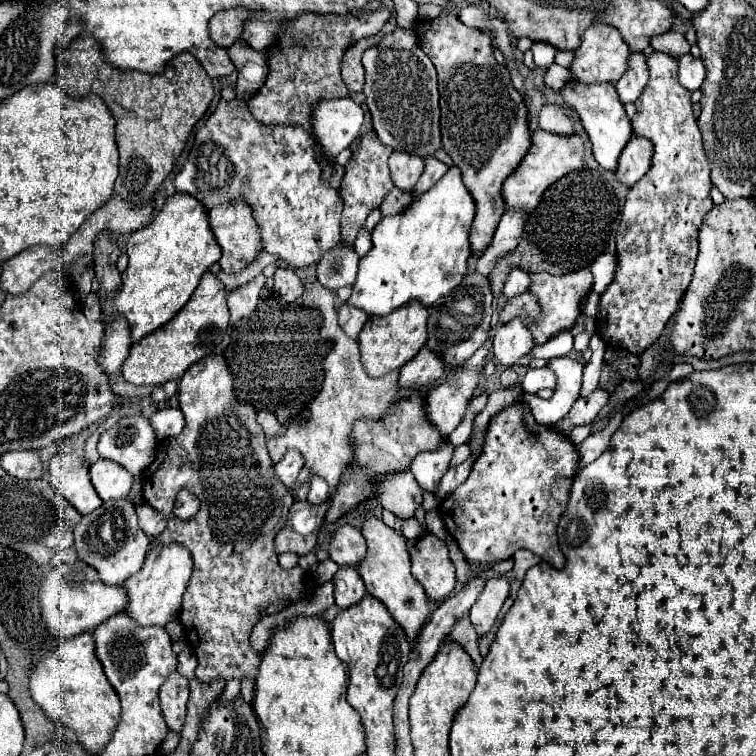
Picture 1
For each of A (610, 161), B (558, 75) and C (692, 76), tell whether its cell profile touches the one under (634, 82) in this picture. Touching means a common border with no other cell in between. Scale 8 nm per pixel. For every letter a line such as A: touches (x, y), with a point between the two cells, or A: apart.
A: touches (618, 94)
B: apart
C: apart

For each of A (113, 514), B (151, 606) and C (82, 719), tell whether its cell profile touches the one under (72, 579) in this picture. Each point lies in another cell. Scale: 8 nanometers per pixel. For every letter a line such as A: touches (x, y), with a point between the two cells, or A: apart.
A: touches (98, 574)
B: touches (125, 597)
C: touches (75, 635)

